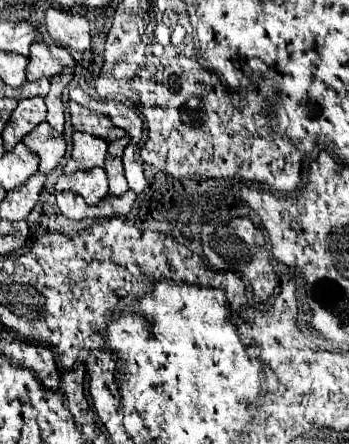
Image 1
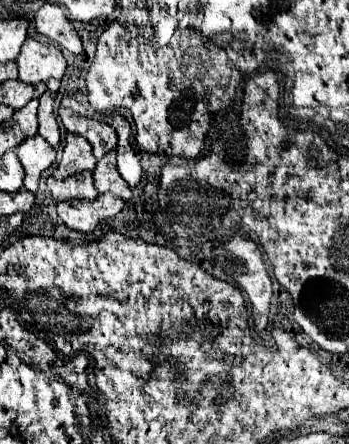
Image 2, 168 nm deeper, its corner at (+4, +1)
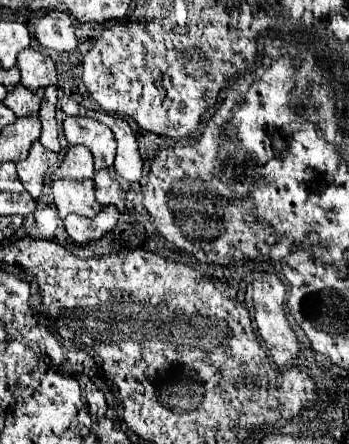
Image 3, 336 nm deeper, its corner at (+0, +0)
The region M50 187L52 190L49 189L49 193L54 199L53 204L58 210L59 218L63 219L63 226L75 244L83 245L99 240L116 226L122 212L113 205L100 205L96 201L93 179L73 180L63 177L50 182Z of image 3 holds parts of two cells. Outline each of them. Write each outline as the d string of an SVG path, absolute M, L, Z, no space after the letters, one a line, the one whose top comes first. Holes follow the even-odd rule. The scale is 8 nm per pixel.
M63 177L50 182L50 187L52 190L49 189L49 193L61 219L67 215L93 217L103 208L96 201L93 179L73 180Z
M103 205L96 216L85 218L80 215L67 215L63 218L63 226L66 228L69 237L75 244L83 245L99 240L110 233L116 226L121 211L113 205Z

